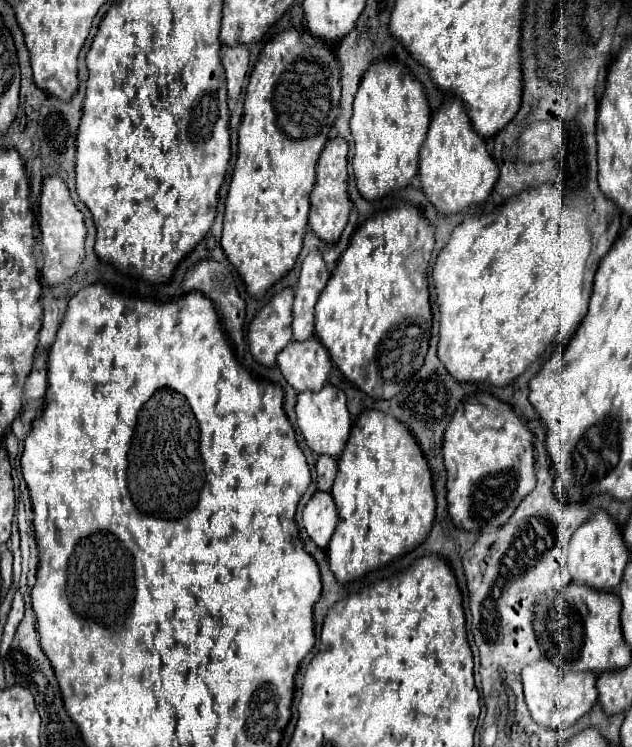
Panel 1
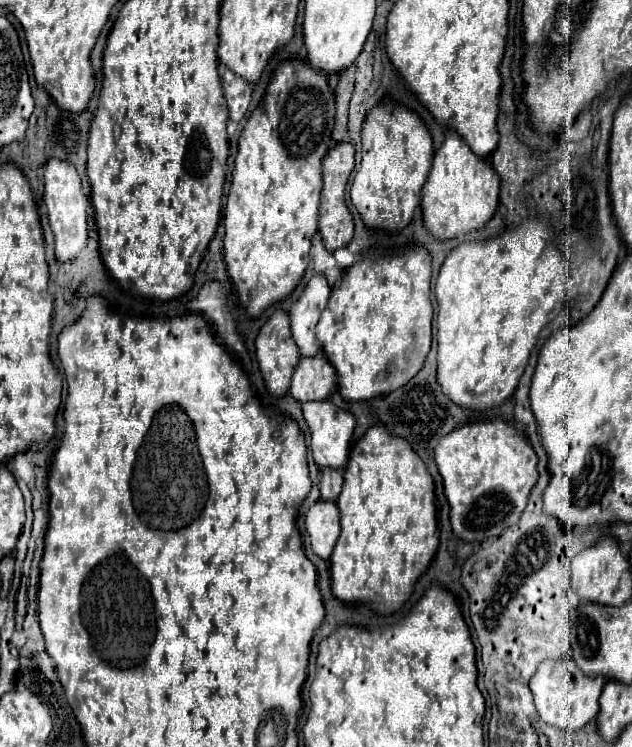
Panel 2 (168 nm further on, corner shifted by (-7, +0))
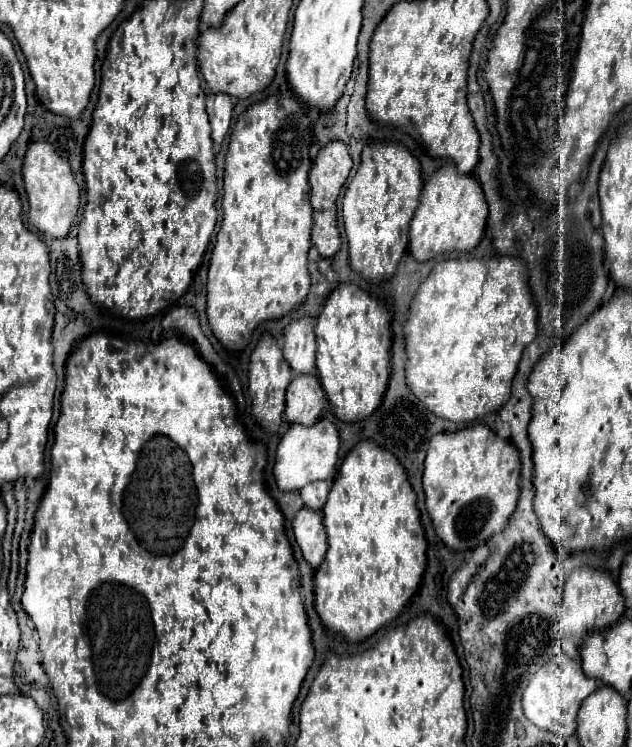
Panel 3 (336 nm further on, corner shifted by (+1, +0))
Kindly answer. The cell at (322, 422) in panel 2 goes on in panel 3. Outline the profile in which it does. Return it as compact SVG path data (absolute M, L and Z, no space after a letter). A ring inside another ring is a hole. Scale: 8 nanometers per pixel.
M319 419L313 427L301 427L301 423L293 423L281 437L277 447L277 463L275 463L275 479L279 489L283 491L299 491L303 485L311 481L329 479L337 471L339 461L339 431L329 419Z

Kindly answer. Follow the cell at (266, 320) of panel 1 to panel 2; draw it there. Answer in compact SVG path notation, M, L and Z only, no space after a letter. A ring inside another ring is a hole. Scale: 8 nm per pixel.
M285 311L271 315L271 319L261 327L255 347L267 391L273 397L283 397L289 391L291 375L301 359L297 345L291 339L289 315Z

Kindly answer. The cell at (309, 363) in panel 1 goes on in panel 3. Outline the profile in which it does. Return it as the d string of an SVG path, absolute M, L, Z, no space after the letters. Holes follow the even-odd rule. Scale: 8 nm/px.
M295 375L285 393L285 419L289 423L313 425L323 407L325 407L325 391L315 375Z

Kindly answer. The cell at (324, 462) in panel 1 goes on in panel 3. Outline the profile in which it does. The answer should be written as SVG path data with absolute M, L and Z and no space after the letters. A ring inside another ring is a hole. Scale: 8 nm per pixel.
M331 479L321 481L321 483L309 483L309 485L305 485L305 487L299 491L301 497L303 497L303 501L305 501L305 507L315 509L315 511L321 511L323 505L327 503L331 485L333 485Z

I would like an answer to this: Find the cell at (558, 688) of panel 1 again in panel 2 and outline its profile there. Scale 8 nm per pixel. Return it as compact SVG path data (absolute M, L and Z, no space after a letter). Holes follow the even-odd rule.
M573 659L565 661L545 661L531 677L531 691L535 695L535 707L539 717L565 731L577 731L587 725L599 713L599 695L603 691L605 677L601 675L587 675L583 673Z

